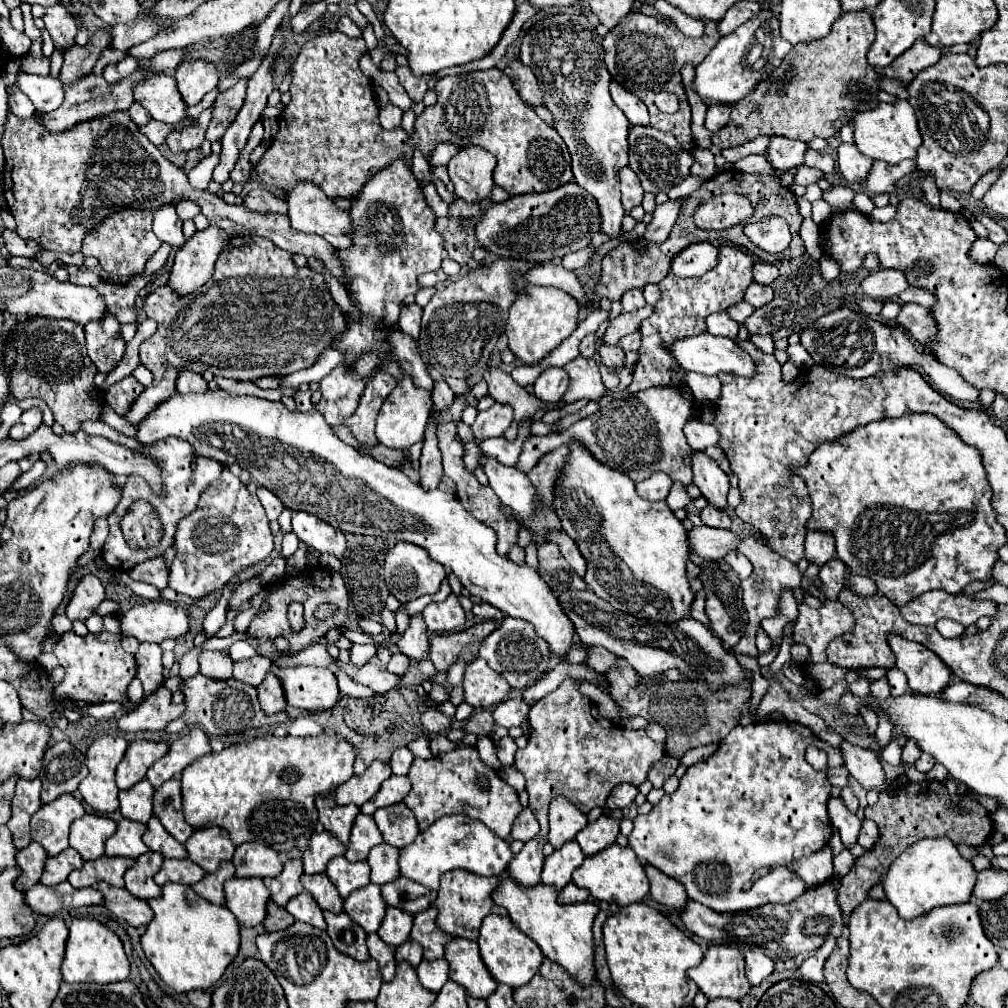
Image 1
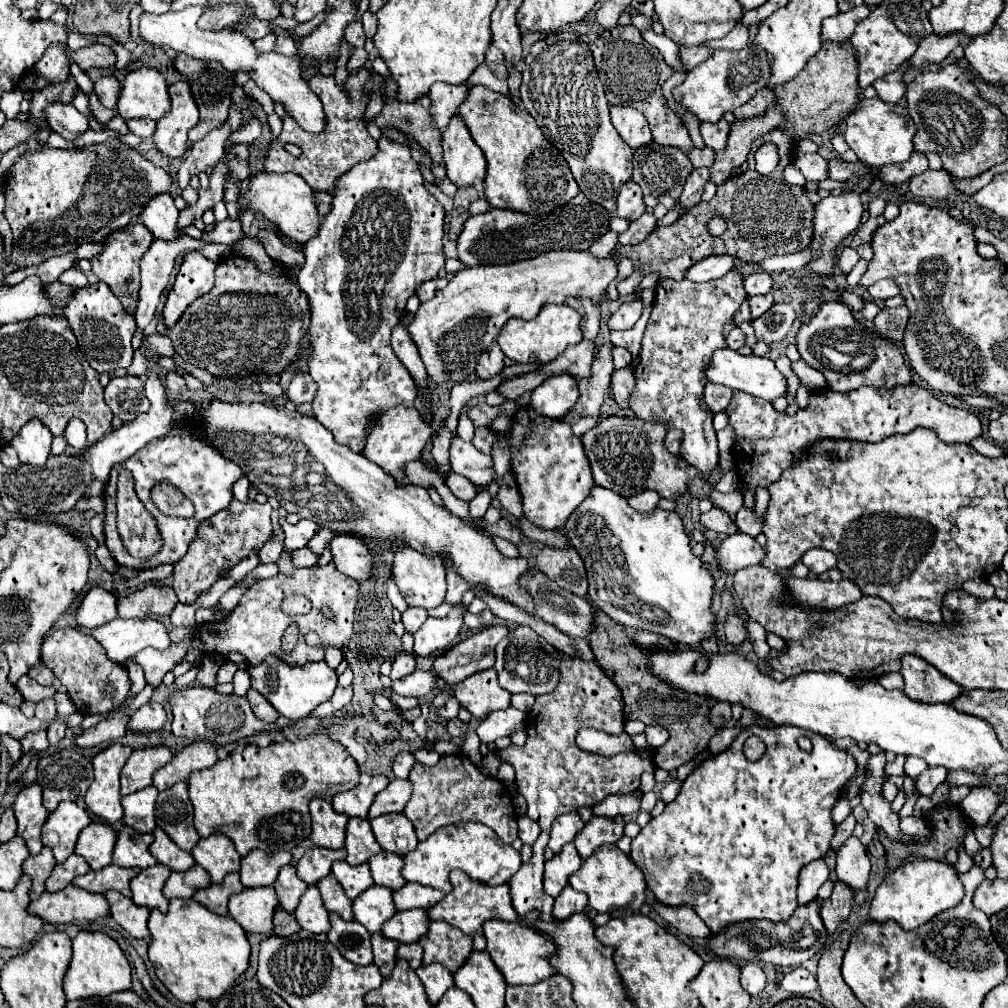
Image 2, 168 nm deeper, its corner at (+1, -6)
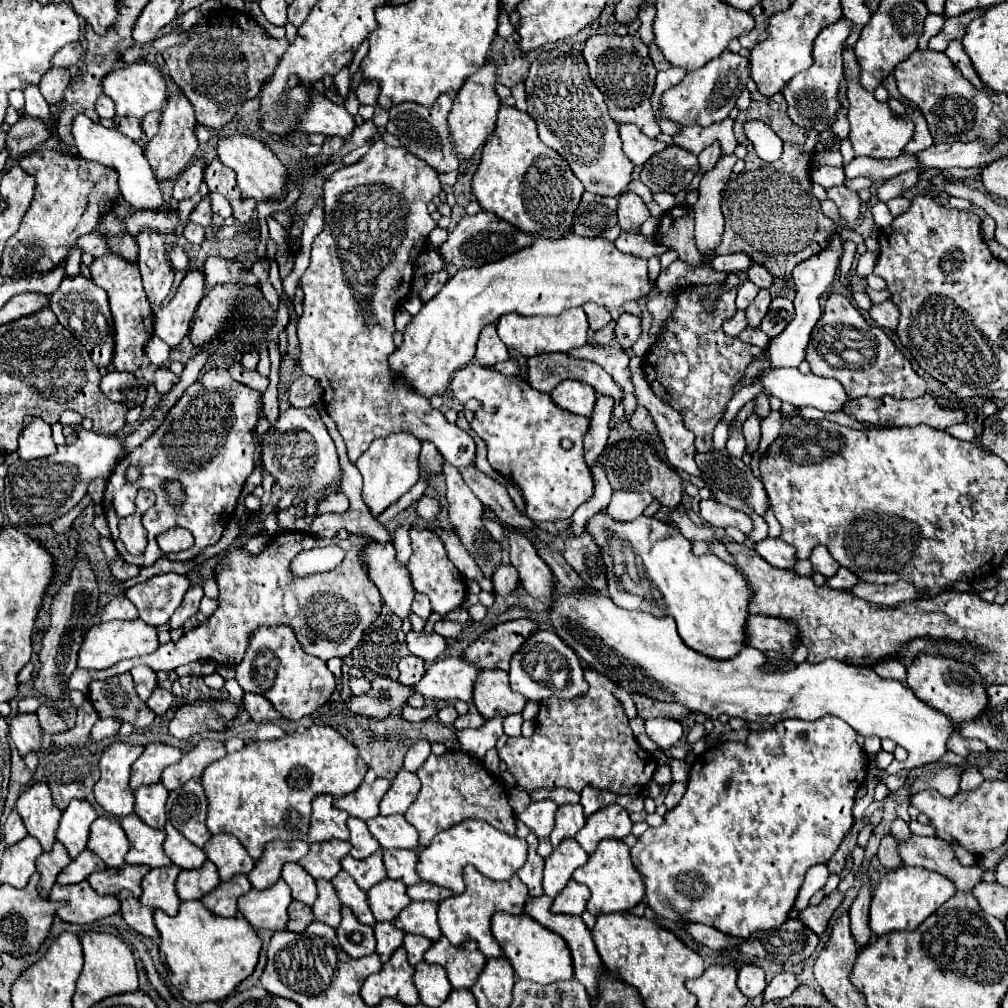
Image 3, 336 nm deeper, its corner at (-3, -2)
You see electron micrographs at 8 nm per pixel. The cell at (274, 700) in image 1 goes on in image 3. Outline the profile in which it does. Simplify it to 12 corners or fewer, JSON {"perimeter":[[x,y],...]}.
{"perimeter":[[244,694],[242,704],[254,722],[280,718],[264,696]]}

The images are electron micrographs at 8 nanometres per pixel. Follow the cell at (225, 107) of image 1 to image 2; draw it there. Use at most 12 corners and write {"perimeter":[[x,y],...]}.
{"perimeter":[[228,120],[190,148],[178,170],[186,188],[190,176],[214,168],[226,152]]}

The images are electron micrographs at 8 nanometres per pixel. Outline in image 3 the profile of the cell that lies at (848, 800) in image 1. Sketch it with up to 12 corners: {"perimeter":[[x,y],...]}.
{"perimeter":[[858,832],[842,840],[836,854],[826,862],[830,874],[840,874],[856,846]]}

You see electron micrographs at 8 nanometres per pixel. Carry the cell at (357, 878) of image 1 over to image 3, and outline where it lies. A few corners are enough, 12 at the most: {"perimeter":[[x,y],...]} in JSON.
{"perimeter":[[380,848],[364,860],[346,856],[346,870],[364,890],[386,878]]}

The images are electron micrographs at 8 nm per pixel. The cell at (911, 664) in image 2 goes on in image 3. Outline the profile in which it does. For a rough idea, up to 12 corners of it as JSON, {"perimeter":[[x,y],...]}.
{"perimeter":[[934,652],[908,668],[908,686],[954,724],[986,710],[970,662]]}

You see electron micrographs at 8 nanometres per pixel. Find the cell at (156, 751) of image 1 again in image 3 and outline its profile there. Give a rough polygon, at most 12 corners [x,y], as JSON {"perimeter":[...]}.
{"perimeter":[[148,744],[132,766],[130,788],[160,782],[162,770],[182,752],[168,744]]}

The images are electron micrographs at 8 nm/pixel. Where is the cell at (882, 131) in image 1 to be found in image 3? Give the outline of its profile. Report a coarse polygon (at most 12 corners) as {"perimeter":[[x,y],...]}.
{"perimeter":[[844,48],[850,142],[856,156],[894,158],[914,122],[860,86]]}

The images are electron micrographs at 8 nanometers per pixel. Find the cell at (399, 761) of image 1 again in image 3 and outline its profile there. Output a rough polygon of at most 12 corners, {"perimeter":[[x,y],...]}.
{"perimeter":[[418,740],[408,748],[404,768],[416,772],[430,754],[430,742]]}

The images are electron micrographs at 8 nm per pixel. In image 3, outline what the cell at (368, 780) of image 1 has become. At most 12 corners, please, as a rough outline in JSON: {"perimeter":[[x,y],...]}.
{"perimeter":[[376,778],[334,800],[338,810],[366,820],[380,814],[378,804],[390,782]]}

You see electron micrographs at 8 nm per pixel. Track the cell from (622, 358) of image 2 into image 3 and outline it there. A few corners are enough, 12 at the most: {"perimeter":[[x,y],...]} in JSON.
{"perimeter":[[586,344],[576,358],[600,364],[624,390],[624,420],[636,408],[628,354],[618,346]]}

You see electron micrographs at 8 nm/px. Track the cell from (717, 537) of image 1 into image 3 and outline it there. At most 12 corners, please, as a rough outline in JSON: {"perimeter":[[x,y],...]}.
{"perimeter":[[774,538],[758,542],[756,552],[772,566],[792,570],[794,548]]}

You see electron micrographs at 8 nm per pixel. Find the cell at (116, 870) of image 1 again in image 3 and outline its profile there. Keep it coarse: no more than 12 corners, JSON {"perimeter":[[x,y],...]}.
{"perimeter":[[124,864],[94,872],[88,882],[98,894],[130,890],[142,894],[148,866]]}

